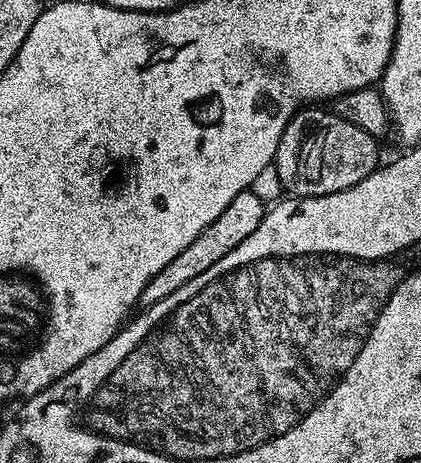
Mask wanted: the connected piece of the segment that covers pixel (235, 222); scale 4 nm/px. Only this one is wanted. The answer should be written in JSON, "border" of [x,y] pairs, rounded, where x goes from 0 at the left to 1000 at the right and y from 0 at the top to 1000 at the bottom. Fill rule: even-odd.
{"border":[[[594,408],[565,417],[565,425],[556,425],[556,434],[537,443],[527,469],[489,486],[489,495],[480,495],[480,503],[470,503],[470,512],[461,512],[461,521],[442,529],[442,538],[432,538],[432,546],[423,546],[423,555],[413,555],[413,564],[404,564],[404,572],[394,572],[394,581],[385,581],[385,590],[375,590],[375,598],[356,607],[356,616],[347,616],[347,624],[337,624],[330,661],[349,667],[385,650],[385,641],[404,641],[404,633],[432,624],[442,607],[461,607],[461,598],[489,590],[489,581],[499,581],[508,564],[527,564],[527,555],[537,555],[546,538],[565,538],[565,529],[575,529],[575,521],[584,521],[584,512],[594,512],[594,503],[603,503],[613,486],[622,486],[629,454],[632,441]]]}

